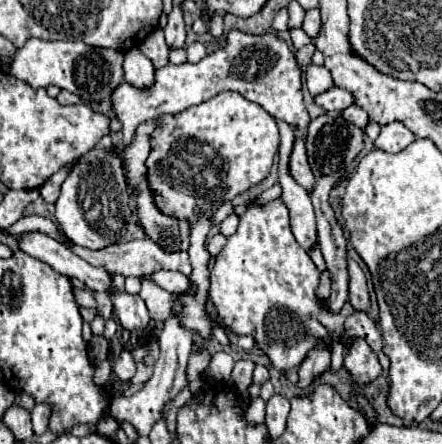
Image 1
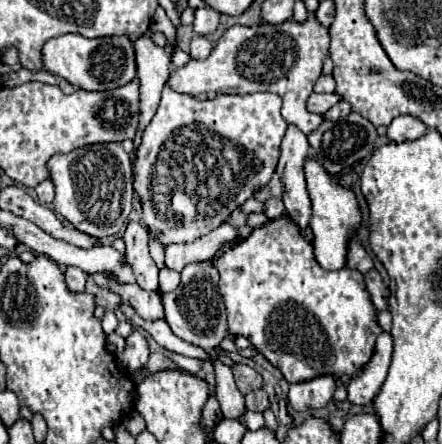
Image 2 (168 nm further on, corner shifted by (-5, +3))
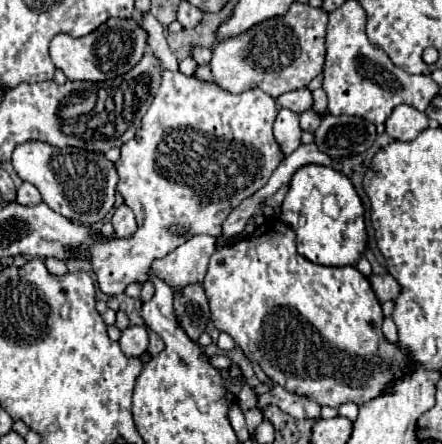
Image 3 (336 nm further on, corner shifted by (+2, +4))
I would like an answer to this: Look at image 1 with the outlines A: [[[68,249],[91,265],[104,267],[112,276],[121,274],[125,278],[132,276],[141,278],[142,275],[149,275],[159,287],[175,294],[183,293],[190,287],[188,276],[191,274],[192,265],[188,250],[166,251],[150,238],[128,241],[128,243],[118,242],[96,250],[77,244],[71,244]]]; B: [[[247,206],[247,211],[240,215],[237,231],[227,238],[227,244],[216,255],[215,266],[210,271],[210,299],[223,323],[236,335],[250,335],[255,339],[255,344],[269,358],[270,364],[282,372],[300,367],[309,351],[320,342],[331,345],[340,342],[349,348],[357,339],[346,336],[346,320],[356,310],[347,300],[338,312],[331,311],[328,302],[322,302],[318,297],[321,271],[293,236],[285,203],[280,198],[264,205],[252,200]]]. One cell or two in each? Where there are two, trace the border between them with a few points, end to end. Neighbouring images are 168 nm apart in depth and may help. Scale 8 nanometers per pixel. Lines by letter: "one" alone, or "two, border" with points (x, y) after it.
A: two, border (149, 275), (157, 270), (167, 269), (179, 271), (187, 276)
B: one

